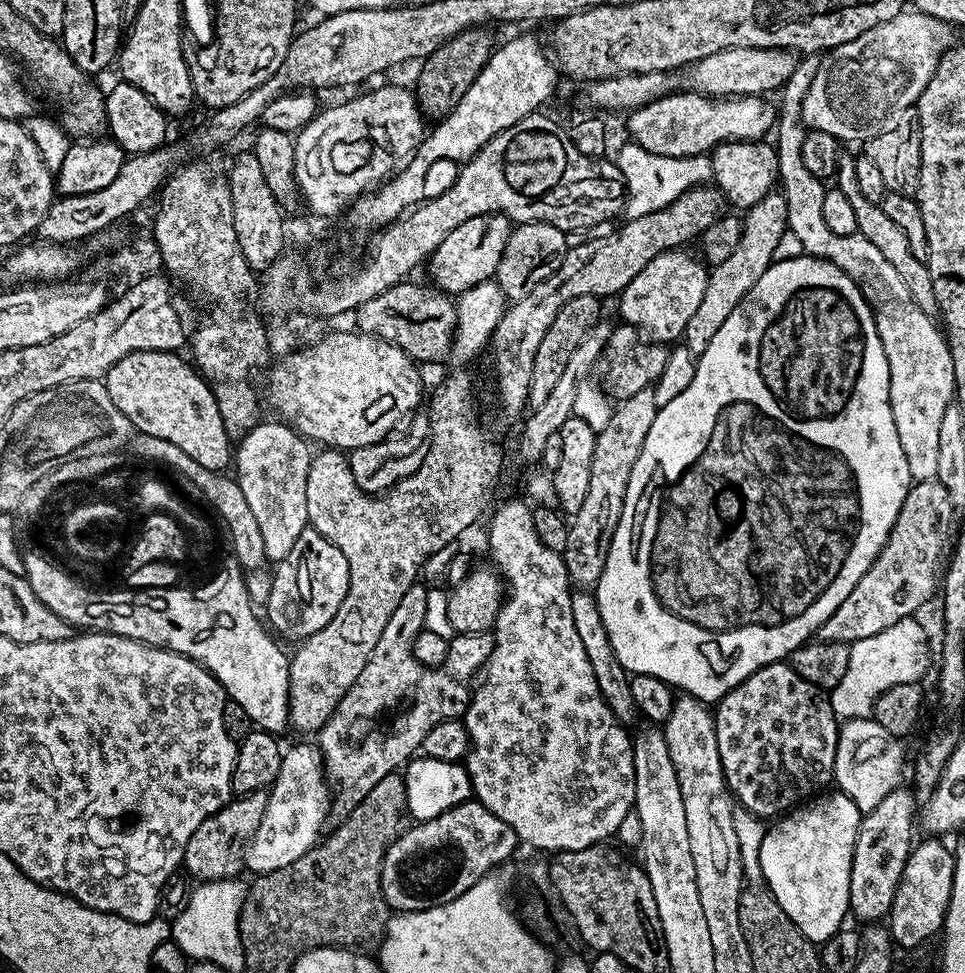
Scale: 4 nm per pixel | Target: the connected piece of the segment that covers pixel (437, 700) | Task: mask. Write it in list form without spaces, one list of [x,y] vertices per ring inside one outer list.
[[[412,584],[410,590],[402,594],[394,614],[390,614],[390,622],[386,622],[386,630],[382,630],[378,638],[378,646],[374,646],[374,654],[370,654],[366,666],[362,666],[362,674],[358,674],[354,686],[346,690],[342,702],[338,702],[334,714],[330,714],[318,733],[324,774],[331,791],[332,788],[336,791],[336,808],[340,814],[351,812],[353,806],[362,802],[362,798],[366,798],[366,794],[370,794],[370,790],[374,790],[374,786],[386,778],[386,774],[403,769],[420,752],[422,738],[426,738],[426,734],[430,734],[430,729],[438,726],[438,722],[463,717],[468,709],[469,689],[492,653],[494,636],[491,631],[466,632],[453,635],[448,641],[446,662],[442,662],[442,666],[427,668],[419,664],[412,653],[412,640],[425,631],[428,588],[422,584]]]

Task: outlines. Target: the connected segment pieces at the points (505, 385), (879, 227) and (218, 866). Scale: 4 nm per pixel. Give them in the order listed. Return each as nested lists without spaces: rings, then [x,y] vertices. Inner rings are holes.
[[[701,186],[684,192],[670,206],[646,216],[625,219],[625,224],[608,237],[596,236],[593,240],[584,240],[581,244],[573,243],[562,266],[541,282],[526,298],[513,300],[505,307],[502,318],[494,330],[490,341],[492,368],[496,371],[496,392],[500,395],[500,404],[505,408],[505,416],[514,418],[528,404],[530,373],[534,370],[534,354],[542,342],[542,334],[550,330],[550,322],[558,318],[558,310],[570,298],[583,296],[615,297],[624,291],[638,270],[646,266],[658,254],[683,249],[695,241],[714,222],[725,215],[726,201],[715,186]]]
[[[842,154],[838,158],[834,184],[835,187],[842,190],[842,194],[846,194],[850,207],[854,210],[854,215],[856,215],[858,221],[859,235],[867,238],[885,256],[886,262],[890,262],[890,266],[894,266],[896,273],[902,277],[902,282],[906,282],[906,290],[910,290],[914,302],[918,302],[918,306],[922,306],[926,315],[935,317],[939,313],[938,301],[934,298],[934,285],[930,282],[930,270],[927,263],[914,258],[914,253],[910,251],[910,241],[907,240],[902,229],[886,215],[883,203],[870,202],[870,198],[866,198],[862,194],[862,189],[858,186],[856,162],[851,155],[848,157],[848,154]]]
[[[254,790],[245,796],[236,796],[224,807],[218,809],[194,834],[190,834],[190,842],[184,847],[182,868],[193,881],[230,880],[241,875],[245,867],[245,845],[251,840],[254,830],[258,830],[258,822],[262,822],[262,814],[266,814],[268,792]]]

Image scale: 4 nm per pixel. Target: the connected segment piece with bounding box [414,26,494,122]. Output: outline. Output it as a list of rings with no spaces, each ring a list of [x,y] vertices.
[[[484,26],[470,27],[462,33],[458,33],[434,50],[419,65],[421,68],[420,73],[416,76],[414,91],[416,105],[420,108],[421,116],[432,122],[439,122],[452,113],[454,106],[458,106],[462,94],[466,94],[466,90],[470,90],[474,78],[493,54],[494,43],[492,44],[492,36],[487,30],[488,28]]]

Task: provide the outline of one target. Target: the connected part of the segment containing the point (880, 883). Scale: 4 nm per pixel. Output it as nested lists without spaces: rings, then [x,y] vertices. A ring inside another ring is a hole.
[[[908,786],[895,788],[878,806],[874,806],[874,810],[861,815],[858,838],[854,842],[854,858],[850,866],[850,902],[848,903],[849,913],[853,917],[856,915],[861,920],[861,925],[872,926],[883,921],[892,908],[894,894],[898,890],[902,878],[902,870],[906,870],[908,855],[911,854],[914,847],[912,827],[915,824],[918,824],[916,794]]]

